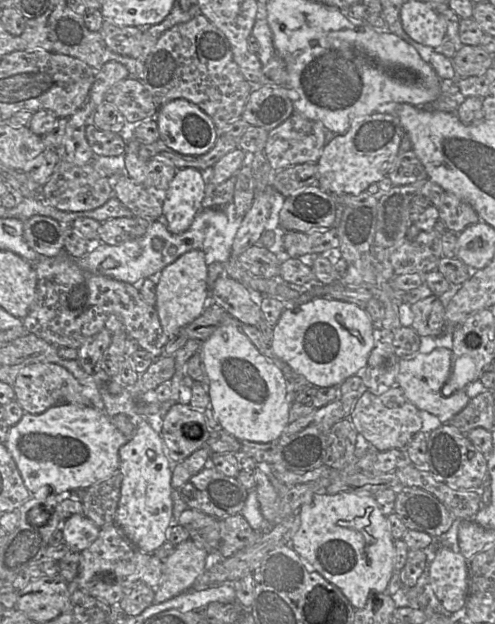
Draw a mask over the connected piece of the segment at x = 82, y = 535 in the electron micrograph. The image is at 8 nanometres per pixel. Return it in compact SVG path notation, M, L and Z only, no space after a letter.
M73 514L62 524L63 541L71 551L81 553L97 539L99 530L84 514Z

